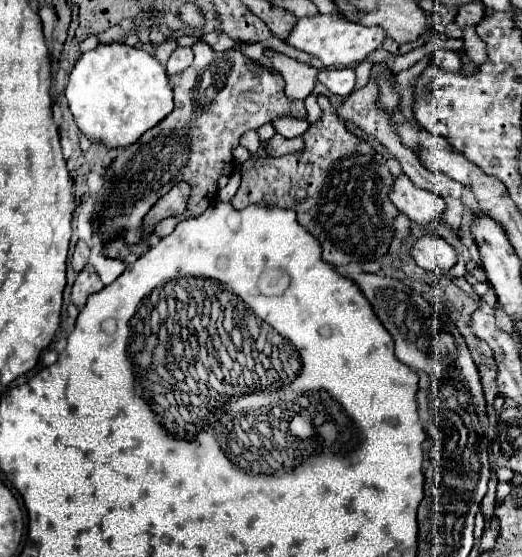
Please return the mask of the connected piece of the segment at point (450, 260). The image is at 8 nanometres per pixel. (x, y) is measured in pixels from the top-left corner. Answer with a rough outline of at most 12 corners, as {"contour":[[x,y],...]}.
{"contour":[[425,233],[413,245],[423,269],[445,273],[457,253],[443,237]]}

